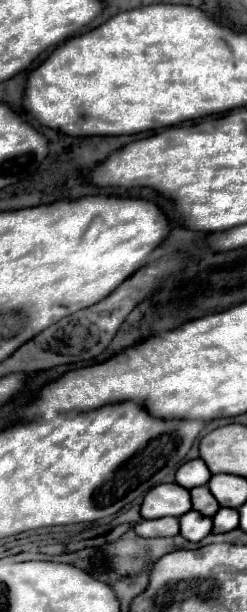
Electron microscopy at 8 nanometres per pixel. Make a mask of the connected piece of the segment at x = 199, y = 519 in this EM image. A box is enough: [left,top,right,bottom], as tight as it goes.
[180,510,212,542]

